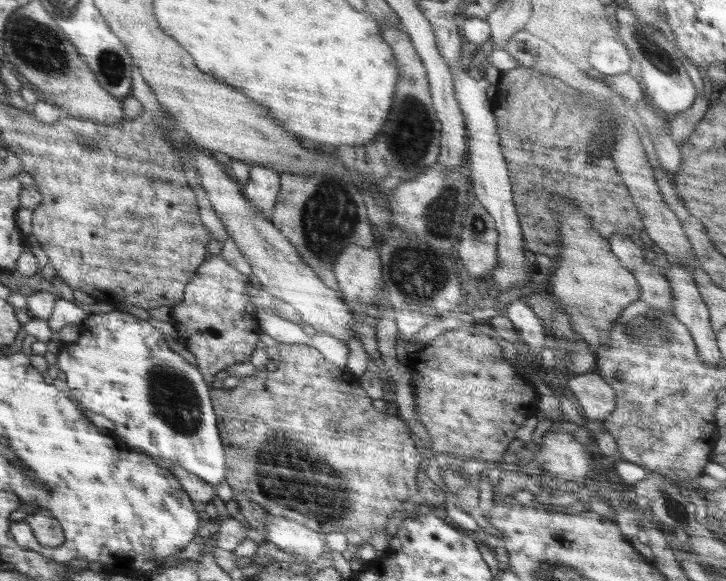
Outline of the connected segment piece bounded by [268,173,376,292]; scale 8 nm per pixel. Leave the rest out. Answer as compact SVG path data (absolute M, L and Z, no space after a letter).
M286 173L279 177L281 187L276 204L268 217L271 224L290 241L316 276L326 286L338 292L339 286L332 270L336 257L348 245L376 245L376 236L372 234L374 229L370 230L370 224L366 220L366 208L360 190L353 183L346 183L337 177L328 178L328 175L323 176L321 182L318 178L304 178Z

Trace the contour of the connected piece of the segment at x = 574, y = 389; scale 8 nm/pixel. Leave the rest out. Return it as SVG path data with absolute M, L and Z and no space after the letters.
M594 370L583 371L565 387L576 396L588 420L602 422L615 409L614 390Z

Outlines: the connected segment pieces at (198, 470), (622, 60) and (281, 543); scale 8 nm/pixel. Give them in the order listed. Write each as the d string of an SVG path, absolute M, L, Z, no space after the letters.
M120 310L94 314L82 321L80 326L84 328L80 338L74 343L65 344L57 355L57 367L66 374L69 397L82 407L114 422L116 436L130 444L130 448L142 449L144 453L166 463L181 465L189 473L217 488L225 480L226 456L211 403L211 389L198 368L170 350L164 336L150 322L132 314Z
M614 38L598 40L590 48L588 64L602 74L622 74L630 68L630 54L626 46Z
M268 512L263 522L263 536L264 541L275 544L304 564L314 562L323 552L327 552L319 532L292 519L272 516Z

